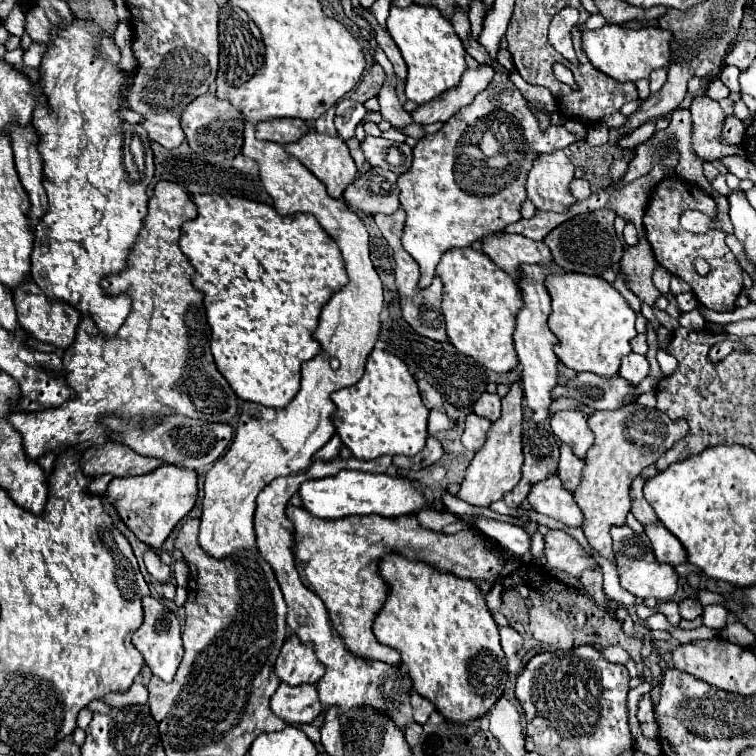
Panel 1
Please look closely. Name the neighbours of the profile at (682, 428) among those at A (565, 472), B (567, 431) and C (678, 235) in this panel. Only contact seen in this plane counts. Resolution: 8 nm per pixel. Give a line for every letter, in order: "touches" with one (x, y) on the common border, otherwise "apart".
A: touches (581, 477)
B: touches (594, 437)
C: apart

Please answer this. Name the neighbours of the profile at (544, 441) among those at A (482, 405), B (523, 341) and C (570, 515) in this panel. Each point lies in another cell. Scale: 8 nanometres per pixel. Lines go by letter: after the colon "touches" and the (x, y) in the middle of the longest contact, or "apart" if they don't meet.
A: apart
B: touches (539, 423)
C: touches (539, 481)

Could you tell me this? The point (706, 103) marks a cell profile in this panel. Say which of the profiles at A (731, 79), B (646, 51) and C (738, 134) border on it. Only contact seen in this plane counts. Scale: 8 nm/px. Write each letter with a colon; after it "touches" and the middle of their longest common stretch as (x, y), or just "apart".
A: apart
B: apart
C: touches (720, 134)

